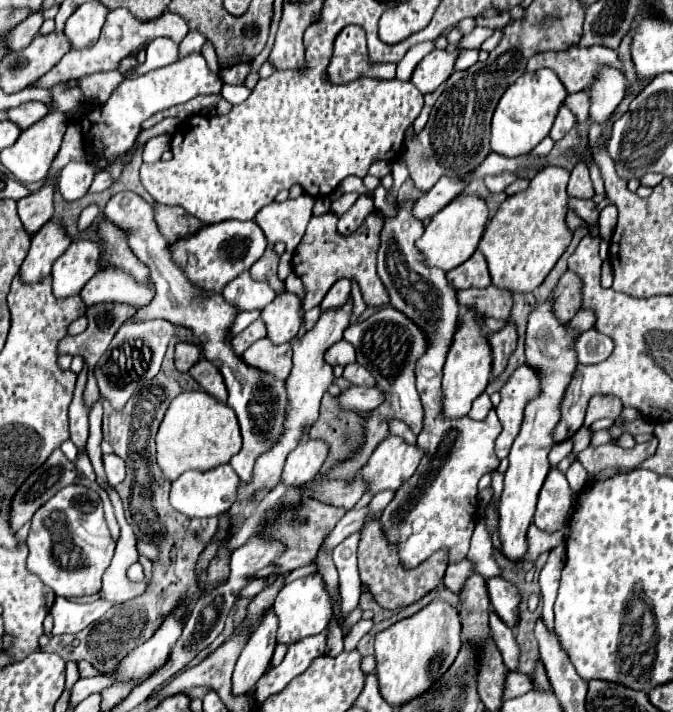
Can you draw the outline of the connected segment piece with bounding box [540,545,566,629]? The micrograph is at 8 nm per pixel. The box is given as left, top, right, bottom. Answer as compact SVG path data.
M564 545L554 547L548 555L546 565L540 571L540 593L542 593L542 617L544 623L548 625L548 629L552 629L552 621L554 621L554 613L552 613L552 605L556 599L556 591L558 591L558 581L560 581L560 571L564 567Z

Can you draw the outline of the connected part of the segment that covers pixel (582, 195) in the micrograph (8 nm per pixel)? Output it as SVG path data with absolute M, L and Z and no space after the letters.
M578 163L572 169L570 181L568 181L568 195L578 197L578 199L592 199L594 187L592 187L592 181L588 175L588 167L584 163Z

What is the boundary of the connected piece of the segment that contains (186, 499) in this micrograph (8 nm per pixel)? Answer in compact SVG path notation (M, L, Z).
M220 465L216 469L210 471L186 471L184 475L180 475L170 489L170 505L180 511L182 515L190 517L190 519L202 519L202 517L218 517L224 511L230 509L234 495L236 495L236 487L240 485L238 475L234 473L234 469L230 465Z

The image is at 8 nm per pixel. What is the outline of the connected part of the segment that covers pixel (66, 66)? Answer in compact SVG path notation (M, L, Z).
M124 7L114 9L114 11L110 11L108 17L106 17L106 23L104 23L104 27L102 27L100 39L98 39L92 47L88 47L88 49L82 49L82 51L68 51L68 53L60 59L60 63L58 63L56 67L52 67L46 75L42 75L42 77L38 79L38 87L48 89L48 87L52 87L52 85L56 85L56 83L60 83L60 81L78 79L78 77L88 75L88 73L112 71L112 69L116 69L116 65L118 65L120 59L124 59L124 57L128 57L130 53L136 53L142 47L148 46L155 38L160 37L160 35L170 37L172 41L180 43L180 41L186 37L186 33L188 33L188 25L186 25L186 21L184 21L180 15L176 15L176 13L166 11L162 17L154 19L154 21L140 21L134 19L134 17L130 15L130 11L126 11Z

